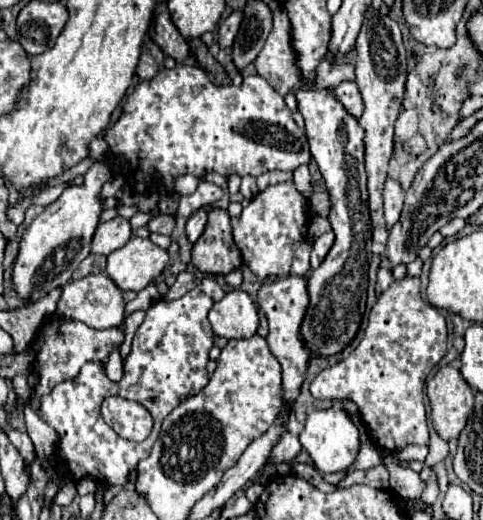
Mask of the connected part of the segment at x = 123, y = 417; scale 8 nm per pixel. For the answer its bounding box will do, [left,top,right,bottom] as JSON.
[102,397,152,441]

